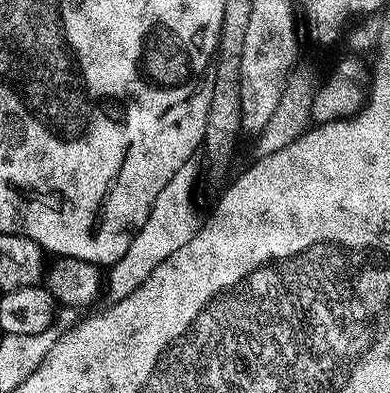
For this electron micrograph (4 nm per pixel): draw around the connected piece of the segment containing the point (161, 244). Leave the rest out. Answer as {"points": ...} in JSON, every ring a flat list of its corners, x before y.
{"points":[[189,171,182,172,161,192,159,199,155,199,151,215,147,215,147,223,143,223,135,239,131,239,127,255,123,255,123,259,119,259,108,270,107,293,110,293,110,298,122,301,127,295,131,295,131,291,138,289,147,275,151,275,151,271,155,271,155,267,163,263,163,259,175,255,175,251,179,251,183,243,188,243,196,235,201,223,202,218,197,217,197,209,193,206,193,177]]}

